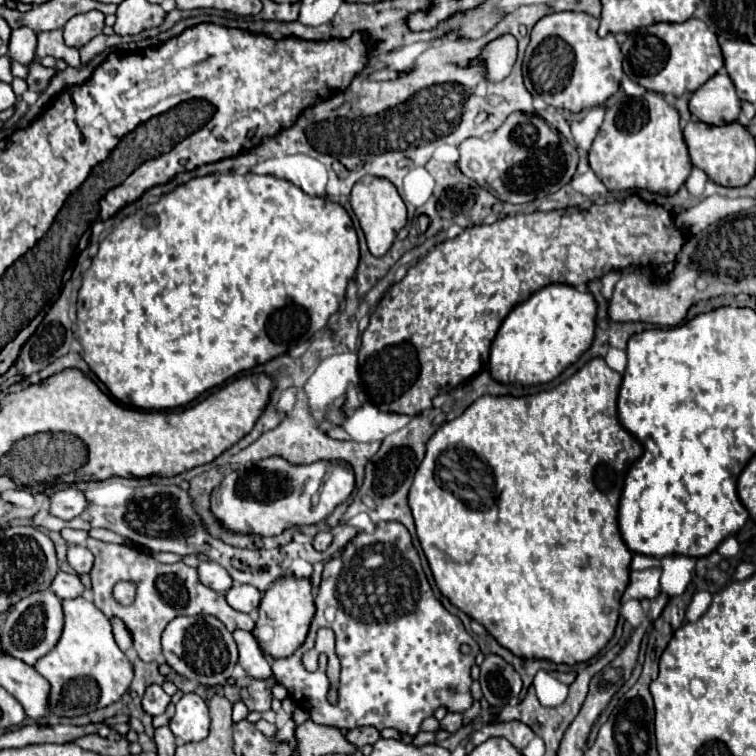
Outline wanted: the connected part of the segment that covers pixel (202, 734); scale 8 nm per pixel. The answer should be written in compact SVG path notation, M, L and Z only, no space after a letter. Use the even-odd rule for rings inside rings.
M184 694L170 718L170 730L178 742L200 742L208 736L208 706L198 694Z

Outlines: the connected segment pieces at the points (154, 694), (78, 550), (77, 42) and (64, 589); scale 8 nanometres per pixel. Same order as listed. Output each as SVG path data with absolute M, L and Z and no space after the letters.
M152 684L146 688L144 696L142 696L142 708L150 714L150 716L160 716L164 714L164 710L170 704L170 696L162 690L162 686Z
M70 546L68 548L68 564L74 568L76 574L90 574L90 568L94 564L94 556L84 546Z
M90 10L78 16L72 16L64 26L64 42L68 46L80 48L90 38L100 34L104 28L104 14L98 10Z
M58 570L58 576L54 576L54 584L50 586L50 590L58 598L76 598L76 596L82 596L84 586L76 574L66 574Z

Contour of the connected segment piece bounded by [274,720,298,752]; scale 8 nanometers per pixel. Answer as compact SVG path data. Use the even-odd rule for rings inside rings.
M288 720L288 722L286 722L282 728L278 728L278 732L276 732L274 740L276 740L276 742L286 742L288 746L292 746L292 750L294 750L294 752L298 752L294 730L296 730L296 724L294 724L294 720Z

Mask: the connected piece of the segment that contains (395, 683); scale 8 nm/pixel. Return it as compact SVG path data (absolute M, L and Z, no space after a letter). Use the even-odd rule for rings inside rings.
M386 522L376 526L372 534L360 532L340 556L324 564L322 582L316 594L316 616L312 620L306 642L288 658L274 658L272 672L278 684L282 684L292 702L306 710L316 724L334 726L338 730L352 730L360 726L374 726L376 730L396 728L402 734L416 736L424 718L432 716L436 708L446 706L450 712L464 712L472 704L470 694L470 666L480 652L476 640L464 630L458 616L450 614L440 600L436 600L432 586L420 564L420 556L412 546L410 532L398 522ZM320 628L332 628L336 634L336 656L340 660L338 702L330 704L328 690L330 680L326 674L328 658L318 656L318 668L308 672L302 664L304 652L314 648L316 632Z

